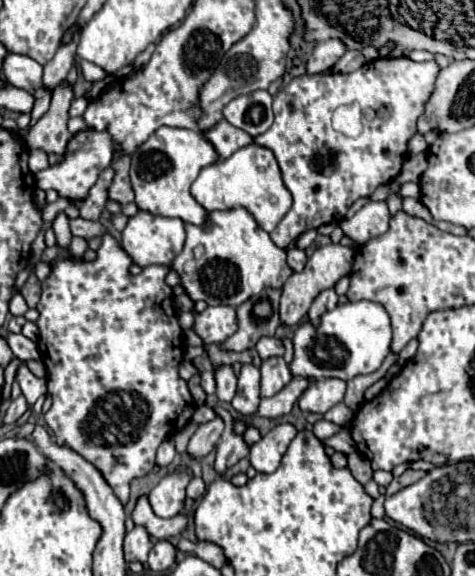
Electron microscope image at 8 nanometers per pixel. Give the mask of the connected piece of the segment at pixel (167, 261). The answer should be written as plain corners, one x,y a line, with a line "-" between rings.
139,211
135,217
131,217
125,231
121,233
121,247
139,267
147,267
147,265
169,267
175,255
179,255
179,251
183,249
183,243
185,243
185,223
181,219
159,217
145,211

